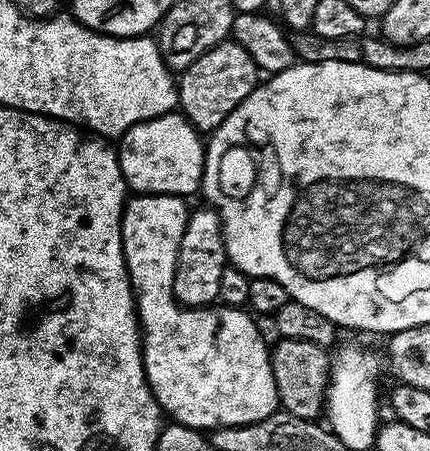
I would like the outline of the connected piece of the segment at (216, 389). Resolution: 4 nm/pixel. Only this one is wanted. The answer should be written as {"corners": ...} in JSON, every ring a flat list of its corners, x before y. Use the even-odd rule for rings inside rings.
{"corners":[[171,194,133,195,125,202,125,210,121,220,121,238,123,239,125,266,129,272,129,282,133,288,133,298,137,300,137,319,141,326,141,354,143,355,145,378,151,387,153,396,157,399,158,405,161,406,168,416,169,413,173,416,170,418,176,424,186,425,192,429,202,431,212,431,214,429,222,429,223,427,231,427,232,425,259,423,263,419,270,417,272,413,278,412,279,402,277,400,277,388,275,387,275,375,271,371,271,363,269,362,271,349,268,344,265,346,265,341,261,338,261,333,257,330,256,323,252,321,254,318,245,309,230,309,228,305,220,303,214,304,212,307,182,305,178,301,177,296,173,294,173,280,175,279,175,267,177,266,177,248,183,239,185,224,191,212,190,206,185,206,185,203,187,201,184,196,173,196]]}

